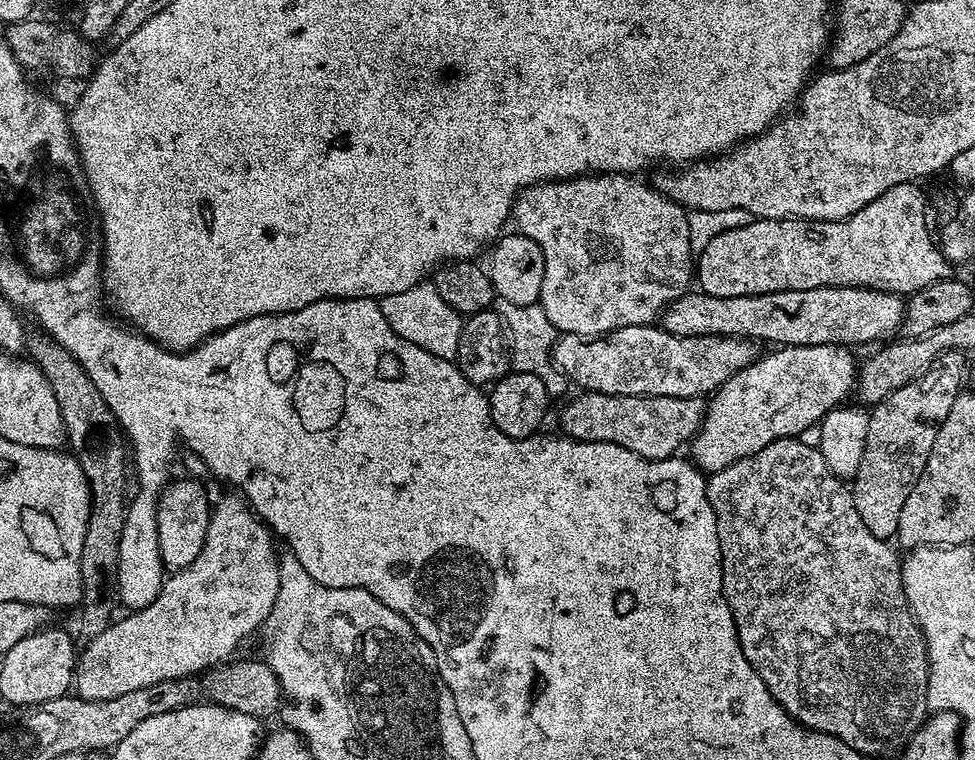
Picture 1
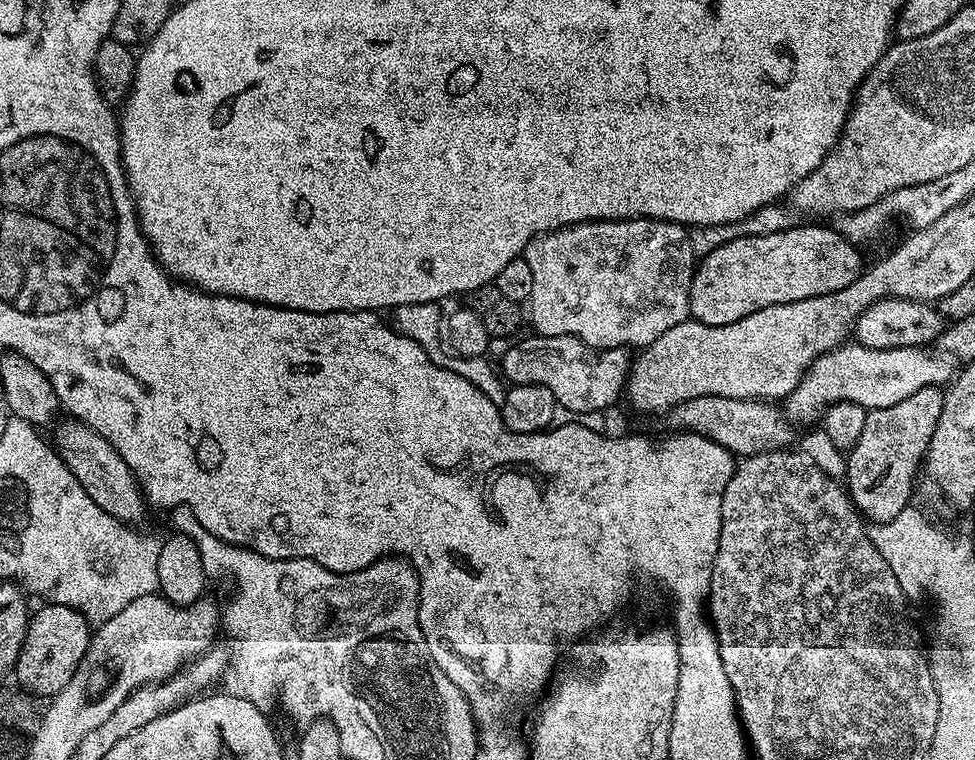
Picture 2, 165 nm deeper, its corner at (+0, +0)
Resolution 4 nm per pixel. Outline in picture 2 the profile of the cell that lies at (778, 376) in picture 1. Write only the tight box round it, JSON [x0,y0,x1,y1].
[786,342,954,426]

